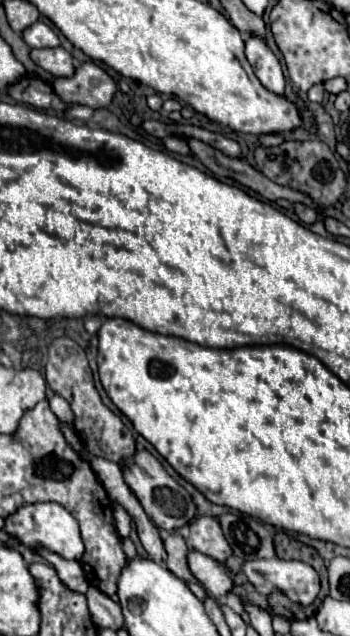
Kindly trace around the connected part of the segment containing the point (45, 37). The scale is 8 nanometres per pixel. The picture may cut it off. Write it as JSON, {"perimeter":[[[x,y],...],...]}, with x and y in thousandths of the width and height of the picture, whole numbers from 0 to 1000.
{"perimeter":[[[103,33],[86,46],[74,46],[63,52],[63,58],[91,77],[126,77],[126,74],[166,74],[171,71],[171,61],[154,52],[154,46],[137,42],[131,36],[114,36],[114,33]]]}

